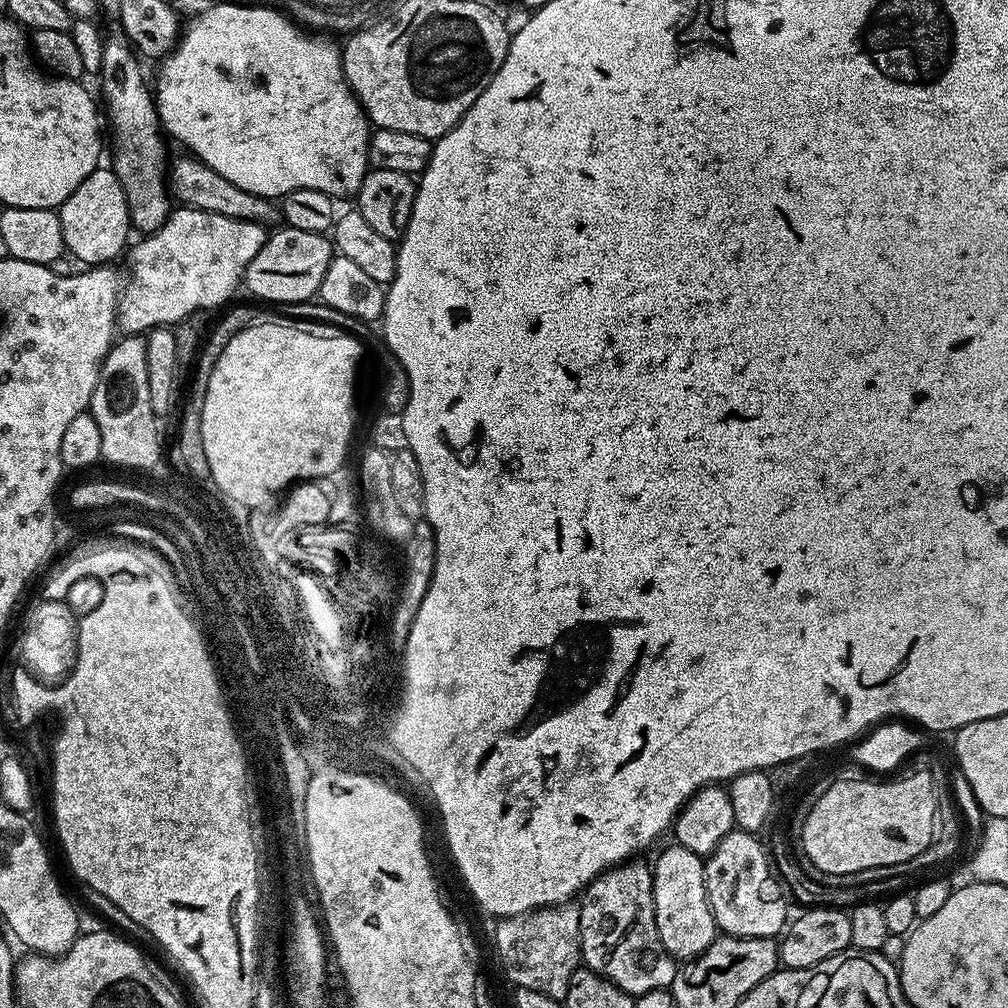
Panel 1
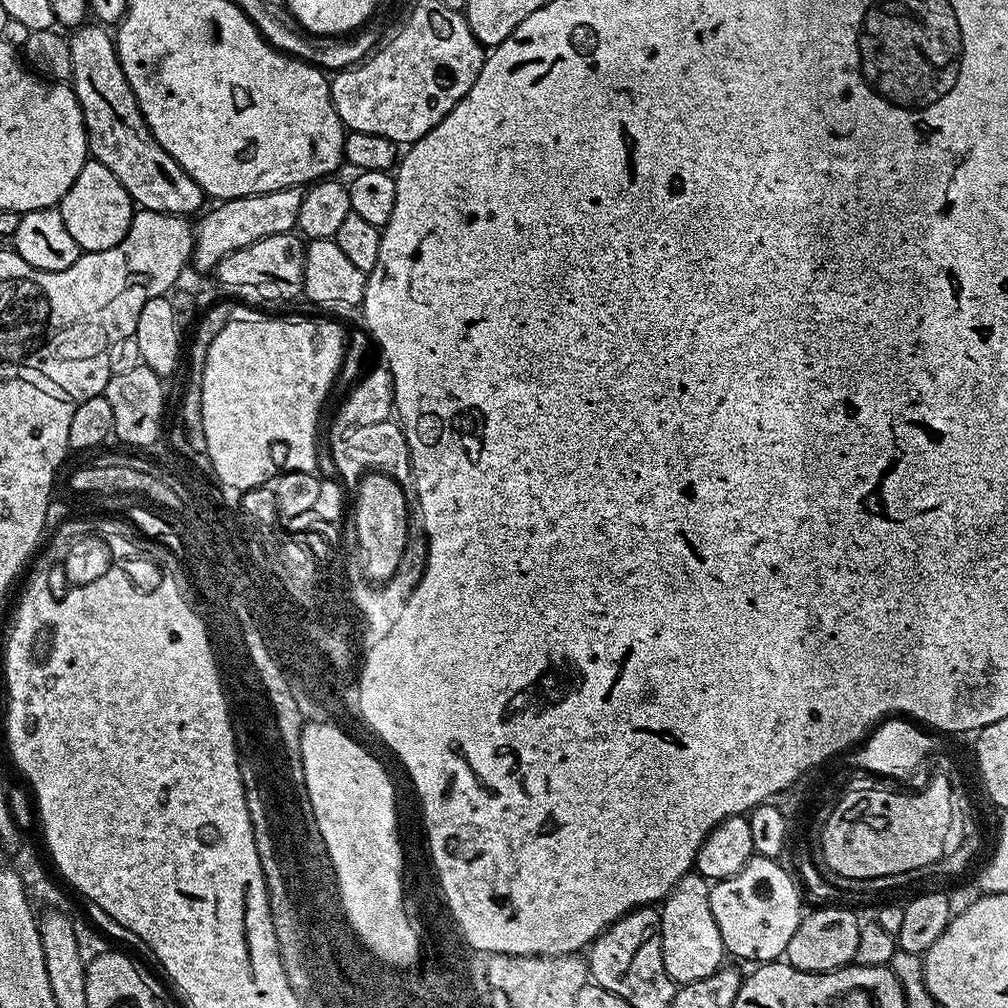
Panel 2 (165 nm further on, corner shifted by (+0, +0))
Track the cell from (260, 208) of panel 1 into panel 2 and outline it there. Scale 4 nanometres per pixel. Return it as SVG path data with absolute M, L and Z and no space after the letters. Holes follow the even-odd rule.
M85 22L67 39L73 66L70 87L80 103L91 159L102 162L102 166L106 166L106 170L110 170L110 174L114 174L114 178L122 182L133 205L139 206L145 212L186 217L191 217L192 212L199 213L206 204L204 191L198 186L198 182L194 182L194 178L190 178L190 174L186 174L186 170L182 170L182 166L178 166L178 162L174 162L174 158L170 158L170 154L166 154L166 150L162 150L162 146L158 146L154 134L148 129L146 118L134 98L134 90L130 90L130 82L126 82L126 74L116 53L113 33L99 23Z

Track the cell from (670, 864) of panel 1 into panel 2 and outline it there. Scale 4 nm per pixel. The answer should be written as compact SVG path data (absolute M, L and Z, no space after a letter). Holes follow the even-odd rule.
M693 870L676 883L659 913L662 958L666 974L677 986L710 978L722 967L726 953L722 934L718 934L718 922L714 922L714 913L710 911L710 884L699 872Z

